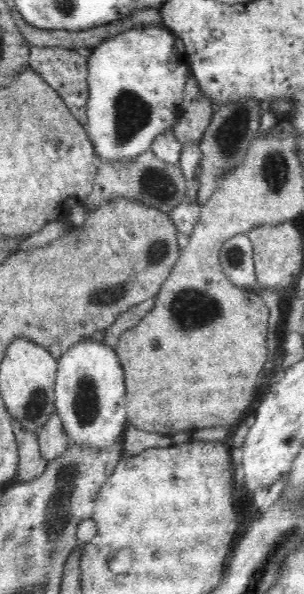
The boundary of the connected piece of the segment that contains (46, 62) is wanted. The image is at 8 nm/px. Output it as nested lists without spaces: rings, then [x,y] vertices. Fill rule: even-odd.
[[[32,46],[29,54],[29,64],[31,69],[39,73],[48,85],[51,85],[64,100],[68,110],[77,119],[79,124],[87,124],[87,102],[89,85],[87,82],[87,58],[76,53],[75,49],[67,48],[45,48],[43,46]]]

